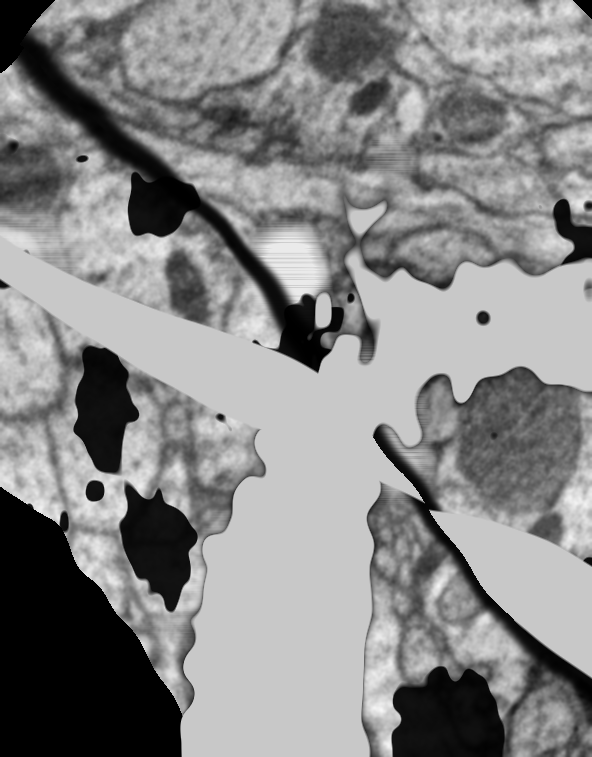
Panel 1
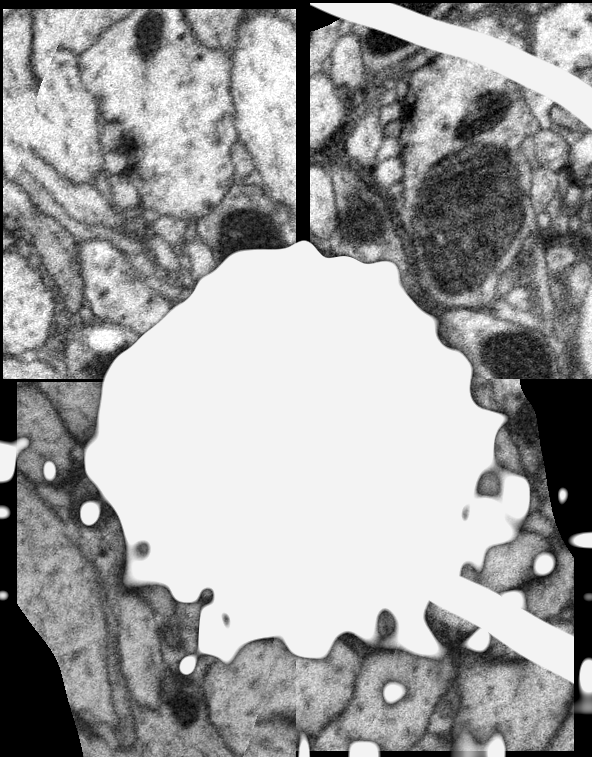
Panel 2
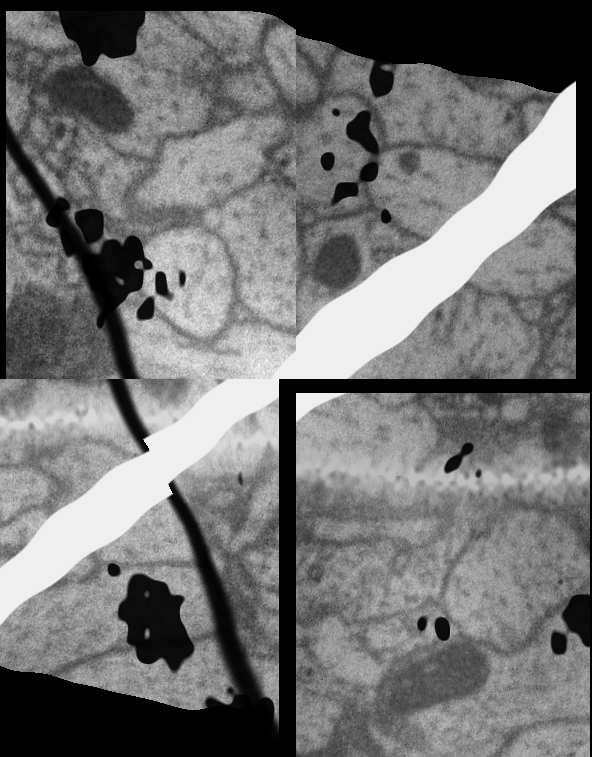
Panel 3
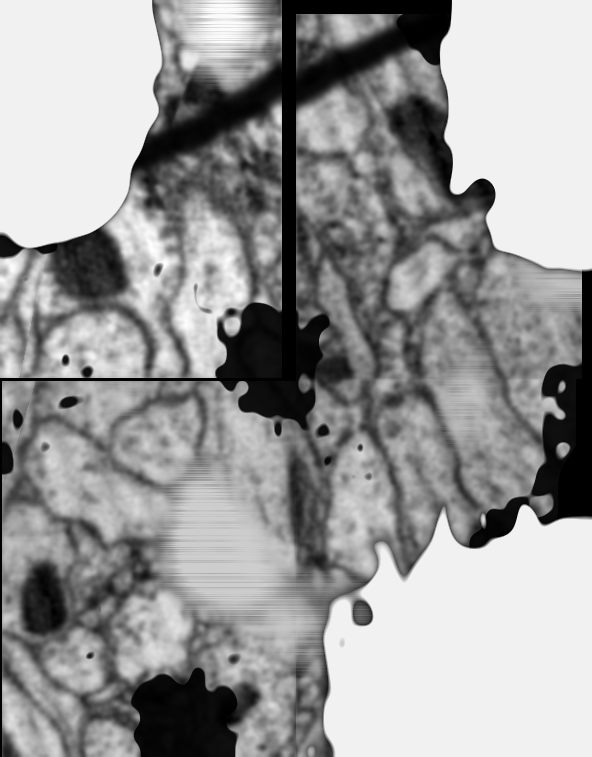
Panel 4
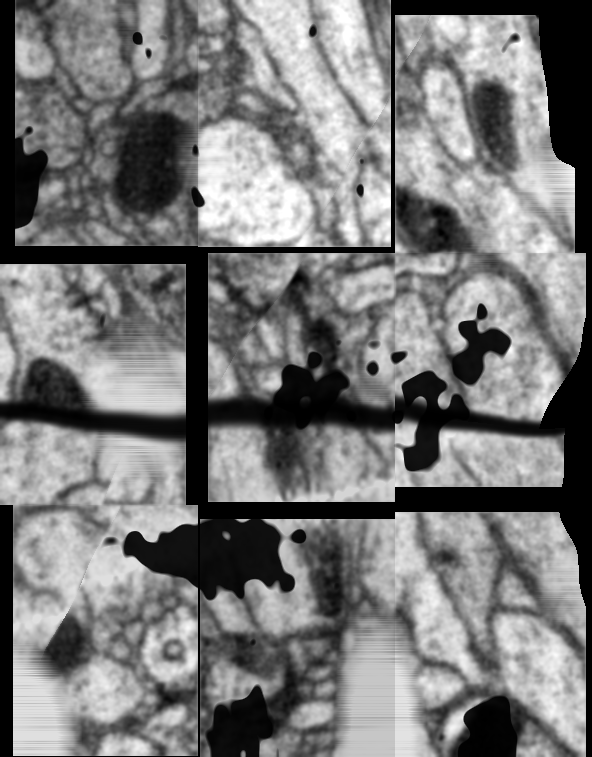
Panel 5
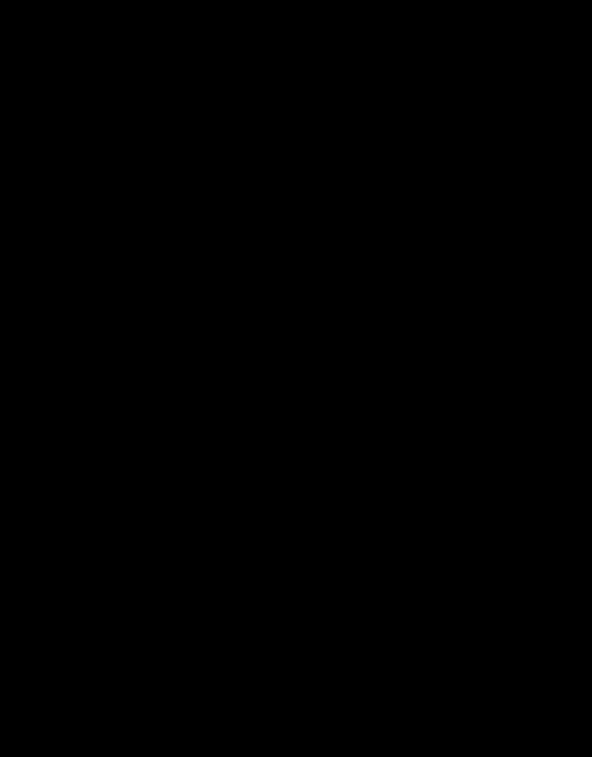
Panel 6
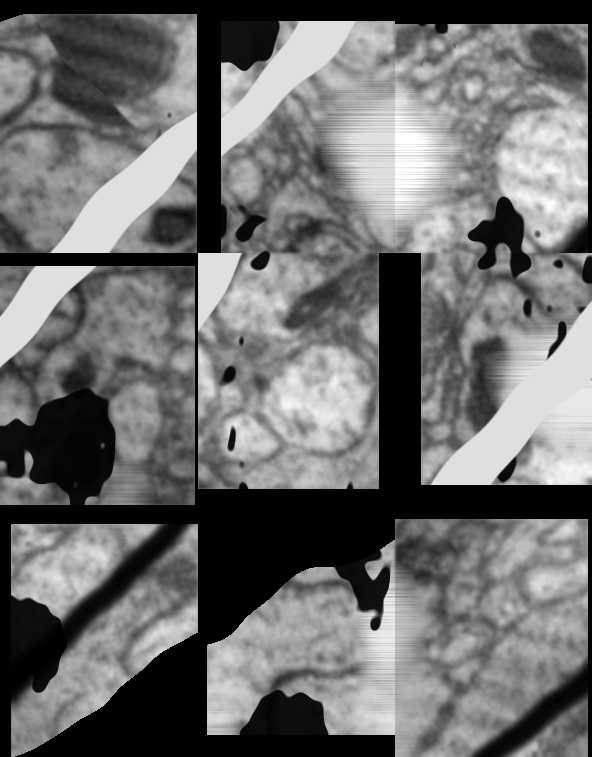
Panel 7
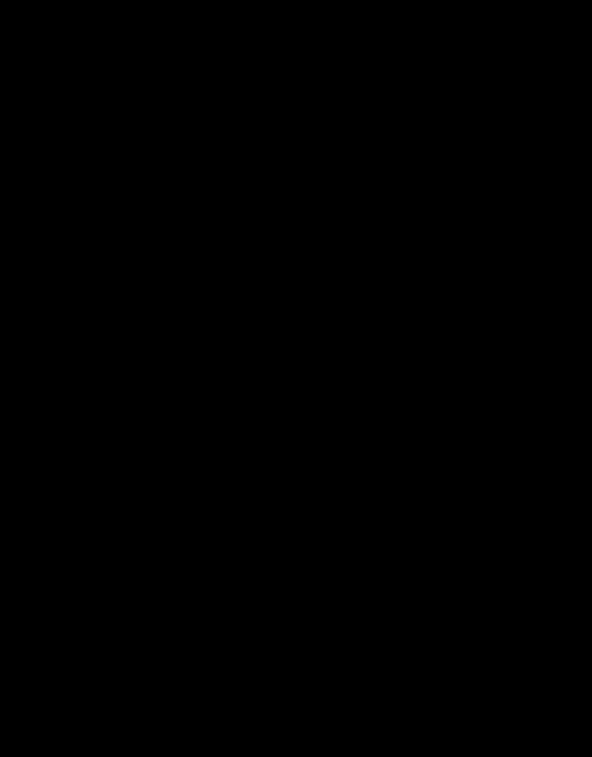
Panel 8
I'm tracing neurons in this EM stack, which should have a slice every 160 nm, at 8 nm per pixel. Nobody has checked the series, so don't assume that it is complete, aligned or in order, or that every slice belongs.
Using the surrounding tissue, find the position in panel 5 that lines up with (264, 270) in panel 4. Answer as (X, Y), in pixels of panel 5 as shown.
(262, 337)

